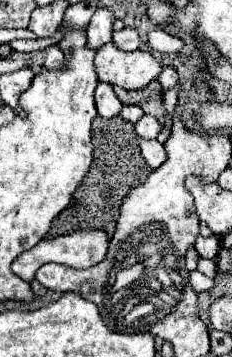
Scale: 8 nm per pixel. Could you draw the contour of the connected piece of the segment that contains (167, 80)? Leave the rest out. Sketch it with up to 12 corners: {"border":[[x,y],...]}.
{"border":[[172,66],[164,68],[158,82],[164,90],[178,82],[178,72]]}

